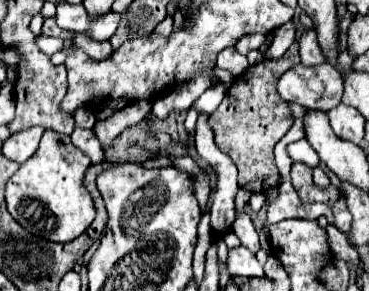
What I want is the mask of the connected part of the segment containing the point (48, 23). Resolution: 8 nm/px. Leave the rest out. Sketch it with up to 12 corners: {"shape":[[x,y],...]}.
{"shape":[[47,18],[43,24],[45,36],[57,36],[63,40],[73,38],[71,32],[59,28],[55,18]]}

